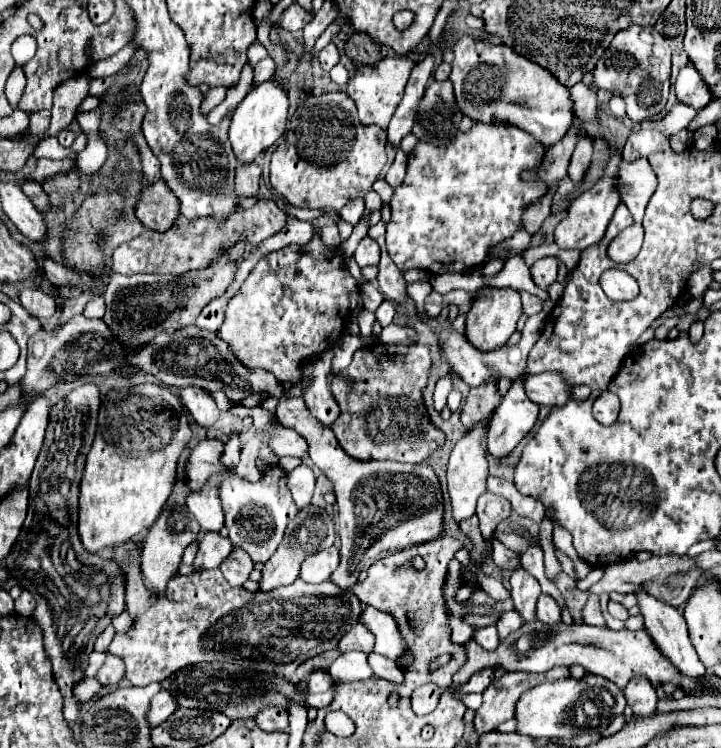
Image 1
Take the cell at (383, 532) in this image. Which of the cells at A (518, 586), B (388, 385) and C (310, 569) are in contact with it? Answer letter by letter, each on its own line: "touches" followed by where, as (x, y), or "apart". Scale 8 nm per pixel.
A: apart
B: touches (367, 460)
C: touches (339, 562)

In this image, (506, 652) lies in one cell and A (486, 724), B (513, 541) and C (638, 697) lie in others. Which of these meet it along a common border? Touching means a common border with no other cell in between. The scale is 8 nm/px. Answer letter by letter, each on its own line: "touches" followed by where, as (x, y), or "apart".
A: touches (521, 671)
B: apart
C: touches (641, 676)

